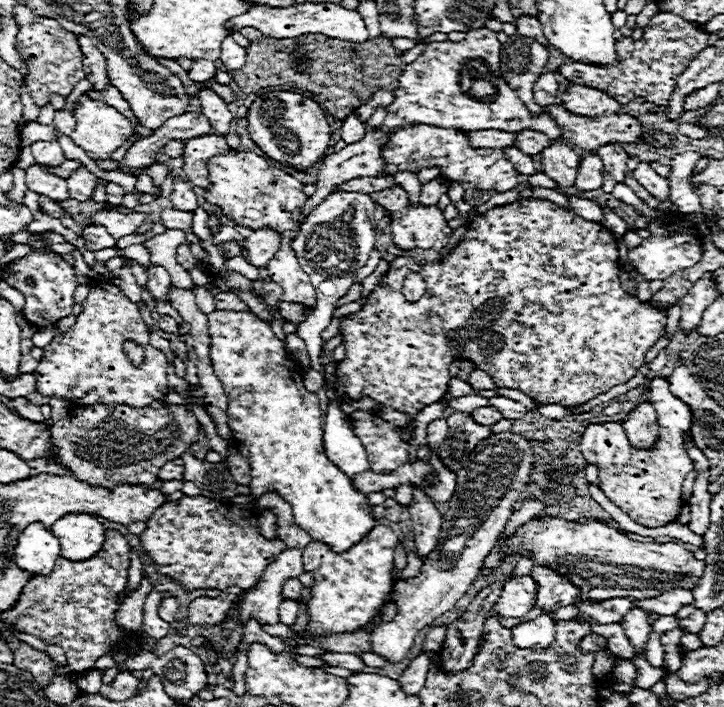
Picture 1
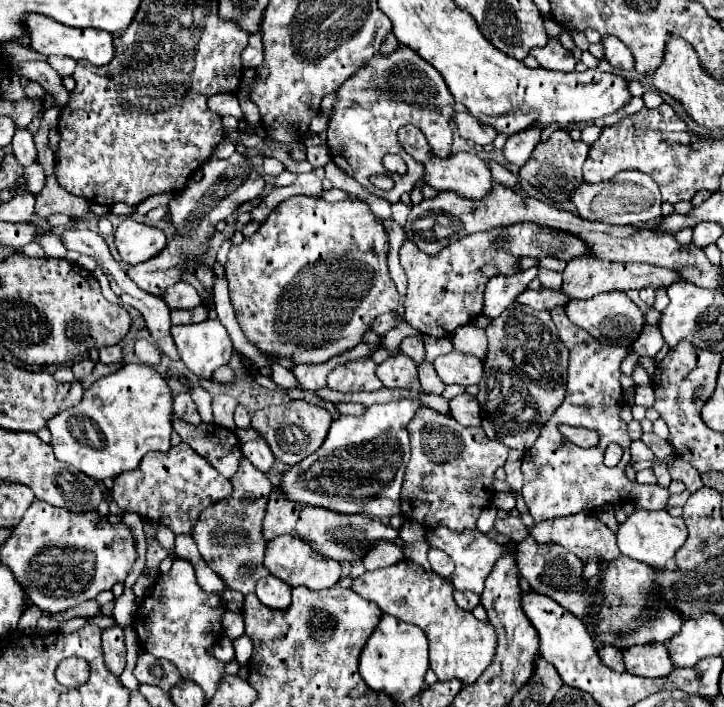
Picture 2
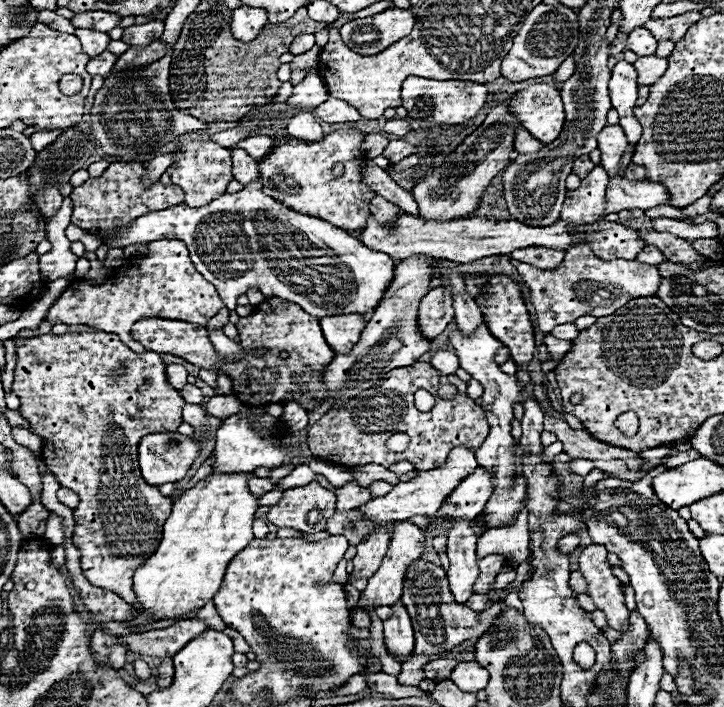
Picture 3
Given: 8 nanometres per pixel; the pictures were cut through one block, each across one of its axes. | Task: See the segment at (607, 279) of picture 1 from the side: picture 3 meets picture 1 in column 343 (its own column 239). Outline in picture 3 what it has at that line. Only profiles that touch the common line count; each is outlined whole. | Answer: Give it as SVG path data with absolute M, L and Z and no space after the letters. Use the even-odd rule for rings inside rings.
M270 298L264 300L262 304L258 304L258 308L254 310L252 316L248 318L240 318L238 322L238 334L240 334L240 346L244 348L266 348L268 352L264 356L246 356L242 360L234 360L228 364L222 364L218 370L228 374L234 380L234 396L248 404L248 406L268 406L268 404L284 404L292 398L296 398L306 410L314 410L318 404L316 400L320 400L320 396L324 394L324 384L320 384L320 368L324 368L324 364L328 364L328 360L332 360L332 348L326 344L318 318L306 314L300 306L288 302L288 300L278 300L278 298ZM280 350L286 350L290 356L284 360L278 356Z

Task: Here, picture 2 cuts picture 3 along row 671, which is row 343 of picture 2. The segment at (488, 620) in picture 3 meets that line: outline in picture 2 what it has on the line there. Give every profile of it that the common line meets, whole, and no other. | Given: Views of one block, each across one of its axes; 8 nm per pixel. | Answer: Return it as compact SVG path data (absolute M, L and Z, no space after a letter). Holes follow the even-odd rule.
M404 338L400 344L400 350L410 356L418 366L424 364L424 342L422 338Z

